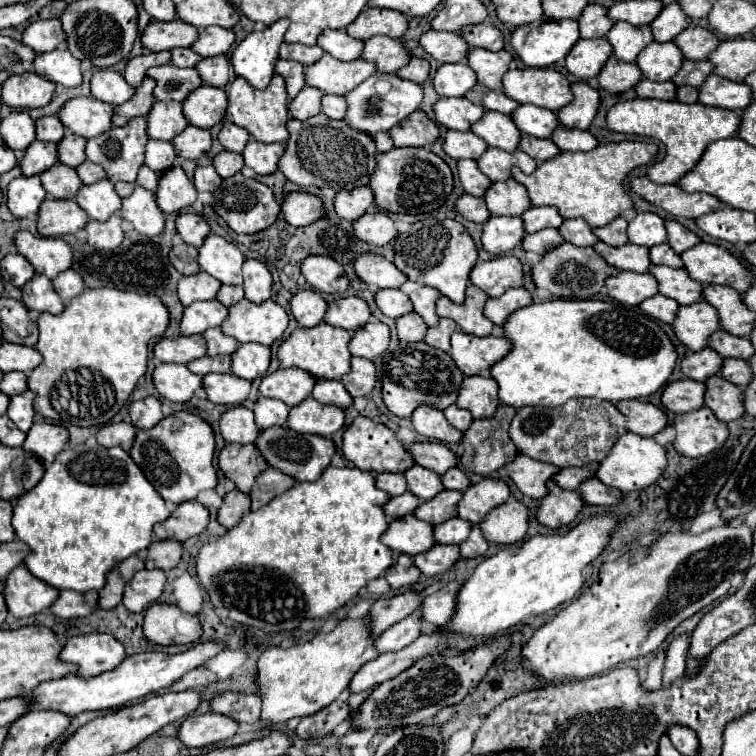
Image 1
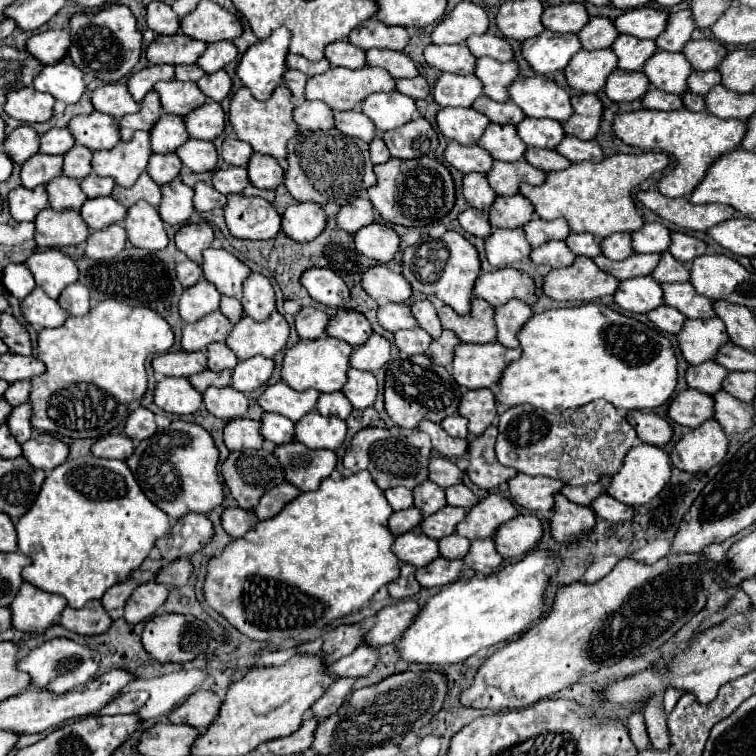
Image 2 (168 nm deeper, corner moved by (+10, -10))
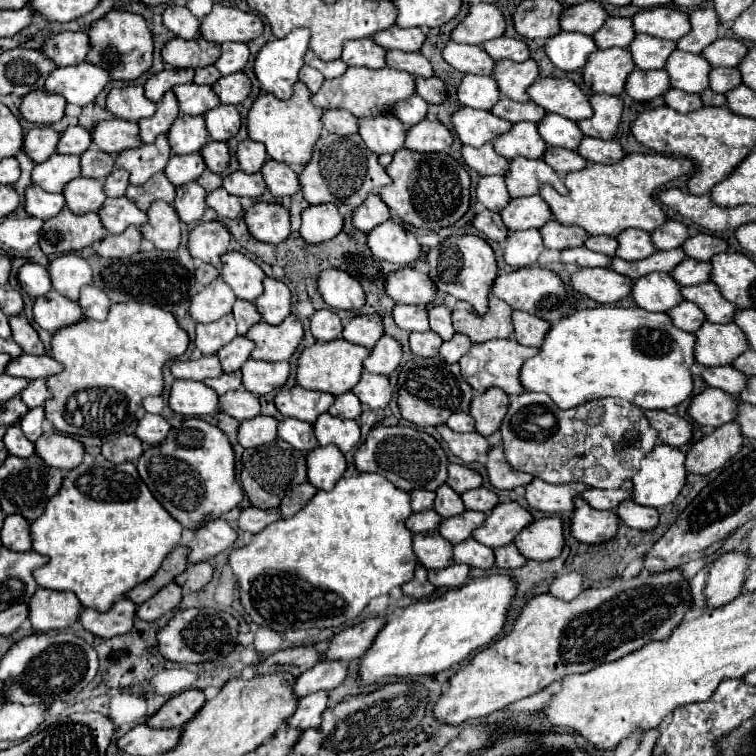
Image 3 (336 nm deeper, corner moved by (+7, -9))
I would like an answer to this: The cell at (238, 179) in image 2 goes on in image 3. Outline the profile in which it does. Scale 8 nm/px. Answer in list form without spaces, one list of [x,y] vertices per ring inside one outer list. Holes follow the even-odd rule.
[[[235,170],[223,178],[223,188],[233,196],[257,198],[265,192],[265,182],[263,182],[261,172],[245,174],[243,170]]]

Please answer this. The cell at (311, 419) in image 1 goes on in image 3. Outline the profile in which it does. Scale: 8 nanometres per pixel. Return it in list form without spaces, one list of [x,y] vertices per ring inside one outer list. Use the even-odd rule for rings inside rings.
[[[321,414],[315,424],[315,438],[319,446],[335,444],[343,454],[349,452],[361,438],[361,430],[355,420],[345,420],[345,418],[335,418],[331,414]]]

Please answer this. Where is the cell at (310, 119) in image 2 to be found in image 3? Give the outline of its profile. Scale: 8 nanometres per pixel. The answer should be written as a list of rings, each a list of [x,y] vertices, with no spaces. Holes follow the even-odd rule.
[[[325,110],[321,116],[321,122],[327,132],[339,134],[339,136],[349,136],[357,132],[357,118],[347,110]]]

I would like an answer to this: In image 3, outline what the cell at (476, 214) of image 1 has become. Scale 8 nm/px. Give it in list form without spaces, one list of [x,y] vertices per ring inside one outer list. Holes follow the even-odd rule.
[[[481,210],[475,220],[473,220],[473,226],[483,232],[489,240],[495,240],[495,242],[505,242],[507,238],[507,228],[499,216],[499,212],[491,212],[491,210]]]

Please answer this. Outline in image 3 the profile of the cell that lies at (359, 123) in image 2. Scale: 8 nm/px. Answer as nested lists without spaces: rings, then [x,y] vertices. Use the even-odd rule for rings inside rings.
[[[381,114],[377,118],[359,118],[359,134],[371,152],[393,154],[403,148],[405,126],[393,114]]]

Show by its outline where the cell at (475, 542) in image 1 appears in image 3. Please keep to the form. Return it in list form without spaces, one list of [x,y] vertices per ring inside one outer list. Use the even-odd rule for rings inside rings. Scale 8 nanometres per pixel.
[[[513,544],[509,546],[501,546],[497,550],[493,550],[495,554],[495,566],[497,568],[519,568],[523,566],[527,560],[517,552],[517,548]]]

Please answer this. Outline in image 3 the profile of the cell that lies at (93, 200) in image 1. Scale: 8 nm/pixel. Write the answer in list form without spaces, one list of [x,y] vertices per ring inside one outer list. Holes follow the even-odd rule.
[[[107,198],[97,214],[109,234],[119,234],[127,226],[141,226],[147,220],[147,214],[127,198]]]

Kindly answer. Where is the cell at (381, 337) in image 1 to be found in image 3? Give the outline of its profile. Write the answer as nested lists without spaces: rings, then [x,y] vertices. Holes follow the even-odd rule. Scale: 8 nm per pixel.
[[[383,334],[377,346],[369,352],[369,360],[363,362],[363,368],[371,374],[391,374],[401,362],[401,346],[395,338]]]

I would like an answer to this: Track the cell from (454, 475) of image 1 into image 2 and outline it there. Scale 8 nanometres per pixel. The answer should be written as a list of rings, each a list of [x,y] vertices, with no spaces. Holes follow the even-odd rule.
[[[458,483],[458,485],[452,485],[446,489],[446,499],[448,499],[448,505],[454,505],[454,507],[462,507],[462,509],[472,509],[480,499],[464,485],[464,483]]]

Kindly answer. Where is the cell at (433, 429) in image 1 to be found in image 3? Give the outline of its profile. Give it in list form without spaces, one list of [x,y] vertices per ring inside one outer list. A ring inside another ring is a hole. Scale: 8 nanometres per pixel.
[[[445,424],[437,426],[437,432],[441,434],[443,442],[447,442],[449,450],[461,458],[463,462],[475,462],[479,454],[483,452],[489,452],[489,444],[487,444],[487,438],[483,438],[481,434],[477,432],[469,432],[469,434],[459,434],[459,432],[453,432],[449,430]]]

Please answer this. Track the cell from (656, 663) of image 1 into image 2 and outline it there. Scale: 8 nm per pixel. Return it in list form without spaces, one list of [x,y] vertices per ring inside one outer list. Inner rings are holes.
[[[634,711],[632,717],[626,723],[626,729],[630,733],[630,739],[634,741],[634,745],[638,749],[648,749],[650,741],[648,741],[648,733],[646,733],[646,725],[644,725],[644,717],[640,711]]]

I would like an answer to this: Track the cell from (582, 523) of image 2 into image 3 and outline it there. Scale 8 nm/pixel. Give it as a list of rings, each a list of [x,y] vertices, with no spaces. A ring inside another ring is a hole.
[[[581,496],[573,498],[575,510],[571,518],[571,536],[585,544],[601,544],[615,536],[619,518],[615,512],[595,510]]]

